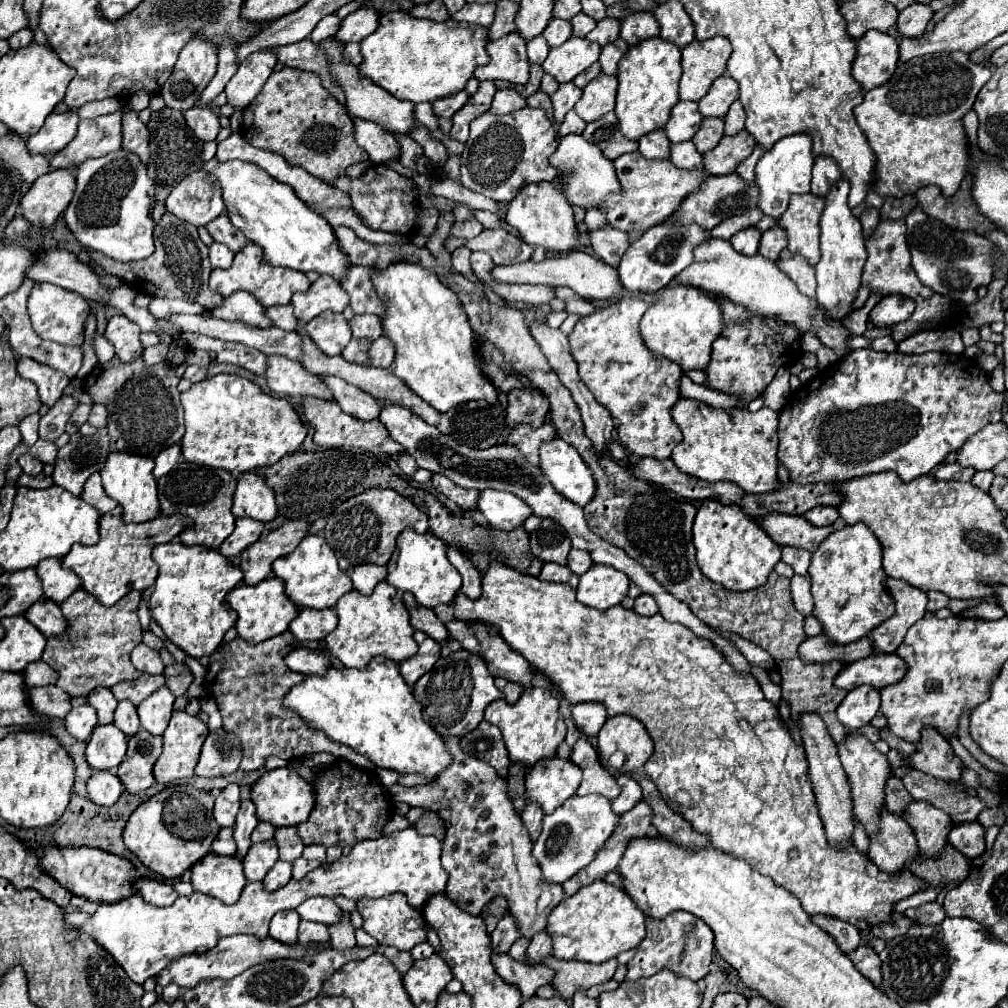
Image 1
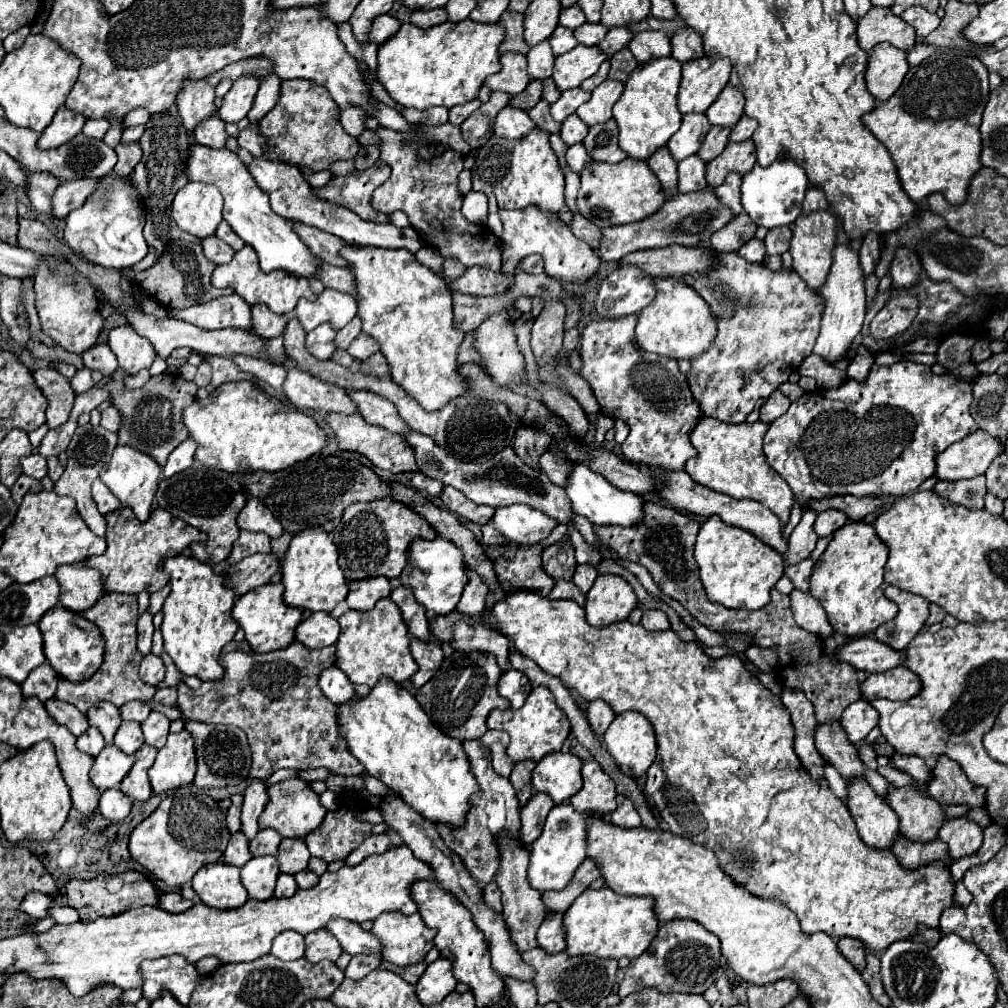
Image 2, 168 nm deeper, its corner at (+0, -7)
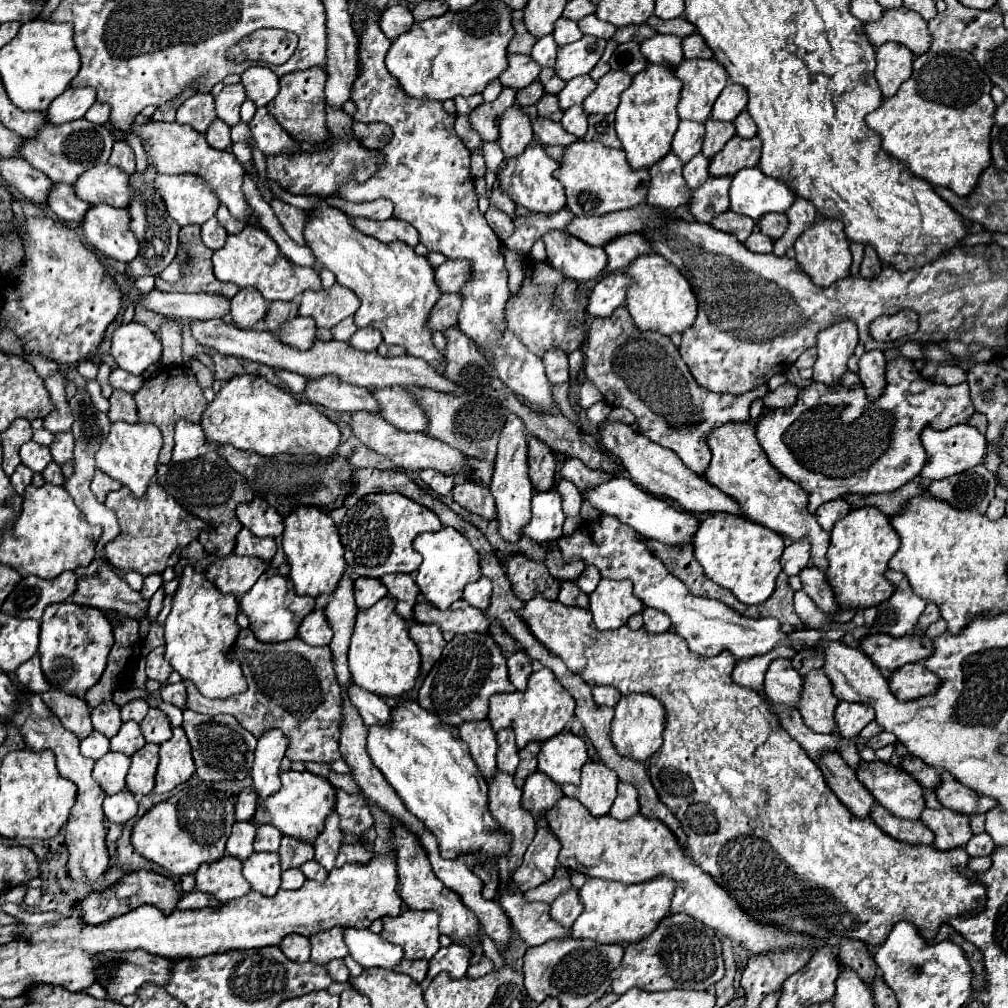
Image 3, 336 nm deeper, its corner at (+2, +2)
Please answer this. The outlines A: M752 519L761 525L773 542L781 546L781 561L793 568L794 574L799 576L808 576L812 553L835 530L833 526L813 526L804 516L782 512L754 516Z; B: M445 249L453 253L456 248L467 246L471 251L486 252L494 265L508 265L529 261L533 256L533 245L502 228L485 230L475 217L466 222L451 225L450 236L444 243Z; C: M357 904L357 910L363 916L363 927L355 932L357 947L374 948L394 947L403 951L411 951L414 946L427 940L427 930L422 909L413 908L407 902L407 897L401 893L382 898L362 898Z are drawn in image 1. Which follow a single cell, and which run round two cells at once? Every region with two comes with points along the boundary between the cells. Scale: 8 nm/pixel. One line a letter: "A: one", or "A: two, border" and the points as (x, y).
A: two, border (781, 547), (783, 545), (791, 545), (801, 547), (811, 553)
B: two, border (483, 228), (475, 237), (461, 238), (450, 235)
C: two, border (362, 929), (372, 937), (380, 947)

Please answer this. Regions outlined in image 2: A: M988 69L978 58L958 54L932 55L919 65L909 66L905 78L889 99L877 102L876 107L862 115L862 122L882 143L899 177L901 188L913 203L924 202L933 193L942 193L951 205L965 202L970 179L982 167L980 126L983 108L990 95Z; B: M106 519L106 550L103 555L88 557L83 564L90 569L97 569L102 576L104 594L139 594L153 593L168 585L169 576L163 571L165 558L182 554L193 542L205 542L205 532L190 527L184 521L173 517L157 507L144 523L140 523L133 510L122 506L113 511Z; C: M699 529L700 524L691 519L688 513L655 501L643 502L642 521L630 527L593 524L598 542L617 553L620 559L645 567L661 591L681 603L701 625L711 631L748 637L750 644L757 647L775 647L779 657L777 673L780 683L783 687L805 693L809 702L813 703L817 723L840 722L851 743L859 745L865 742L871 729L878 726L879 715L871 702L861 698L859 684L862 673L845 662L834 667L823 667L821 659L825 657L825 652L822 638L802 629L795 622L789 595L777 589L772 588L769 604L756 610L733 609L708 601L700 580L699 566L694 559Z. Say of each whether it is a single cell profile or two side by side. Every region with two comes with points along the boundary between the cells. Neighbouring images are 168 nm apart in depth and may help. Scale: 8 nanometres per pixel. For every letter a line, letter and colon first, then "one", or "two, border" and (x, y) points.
A: one
B: one
C: two, border (860, 698), (851, 702), (842, 711), (839, 718), (840, 721)

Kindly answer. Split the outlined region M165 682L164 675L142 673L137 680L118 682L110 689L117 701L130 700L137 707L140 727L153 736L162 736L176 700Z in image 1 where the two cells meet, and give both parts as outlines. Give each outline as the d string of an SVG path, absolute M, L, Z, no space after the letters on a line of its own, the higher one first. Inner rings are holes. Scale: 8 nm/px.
M142 673L137 680L118 682L110 689L117 701L130 700L137 707L158 688L164 688L165 682L164 675Z
M167 685L158 688L137 706L140 727L153 736L162 736L172 716L176 698Z

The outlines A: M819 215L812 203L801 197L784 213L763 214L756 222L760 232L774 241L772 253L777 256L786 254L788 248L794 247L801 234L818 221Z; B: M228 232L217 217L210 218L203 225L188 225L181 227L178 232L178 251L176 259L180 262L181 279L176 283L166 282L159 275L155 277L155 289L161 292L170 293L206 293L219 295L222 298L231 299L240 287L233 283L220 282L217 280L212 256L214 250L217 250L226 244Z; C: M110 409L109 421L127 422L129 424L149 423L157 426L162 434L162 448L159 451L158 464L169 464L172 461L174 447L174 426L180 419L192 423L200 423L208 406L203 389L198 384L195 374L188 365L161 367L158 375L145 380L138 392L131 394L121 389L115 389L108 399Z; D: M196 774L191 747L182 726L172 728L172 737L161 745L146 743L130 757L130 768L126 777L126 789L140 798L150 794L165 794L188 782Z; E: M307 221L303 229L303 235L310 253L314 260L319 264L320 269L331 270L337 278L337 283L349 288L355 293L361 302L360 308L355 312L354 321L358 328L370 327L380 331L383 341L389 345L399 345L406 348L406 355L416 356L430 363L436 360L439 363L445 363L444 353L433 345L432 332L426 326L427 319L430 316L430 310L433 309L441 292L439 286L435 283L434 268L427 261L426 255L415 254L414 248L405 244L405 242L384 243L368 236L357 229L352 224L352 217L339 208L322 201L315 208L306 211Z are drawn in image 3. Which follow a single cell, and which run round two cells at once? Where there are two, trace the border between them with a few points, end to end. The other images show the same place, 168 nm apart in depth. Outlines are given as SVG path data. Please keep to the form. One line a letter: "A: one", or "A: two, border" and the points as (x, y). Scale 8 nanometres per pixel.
A: two, border (784, 213), (787, 219), (786, 228), (779, 237), (773, 240)
B: two, border (201, 225), (200, 237), (213, 251)
C: two, border (133, 394), (132, 397), (139, 422)
D: two, border (160, 745), (157, 768), (153, 790)
E: one

